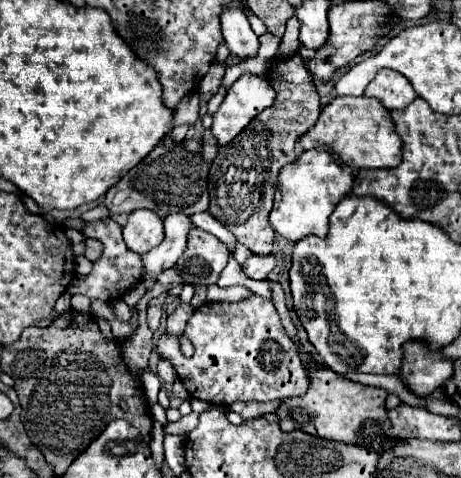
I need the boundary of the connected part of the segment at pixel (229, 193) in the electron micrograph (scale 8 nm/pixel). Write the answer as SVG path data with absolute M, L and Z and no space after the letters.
M301 55L275 61L269 75L271 85L277 89L273 107L255 117L251 125L247 125L247 129L235 137L235 141L219 147L213 167L209 169L209 213L223 223L253 255L271 255L275 231L269 223L269 213L273 207L277 175L283 165L295 161L295 141L307 129L311 129L311 125L315 125L321 113L315 85Z

